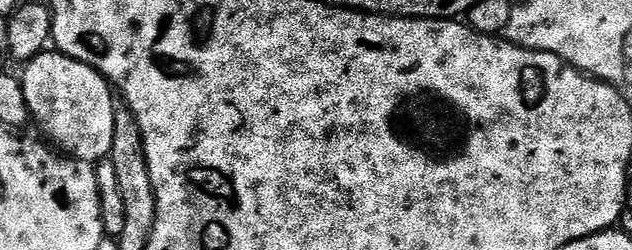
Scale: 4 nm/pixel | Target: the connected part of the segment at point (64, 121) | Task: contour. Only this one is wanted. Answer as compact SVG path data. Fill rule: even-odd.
M41 52L25 63L23 70L20 81L33 125L38 125L61 153L79 162L97 164L109 159L116 105L110 83L88 64L57 52Z

